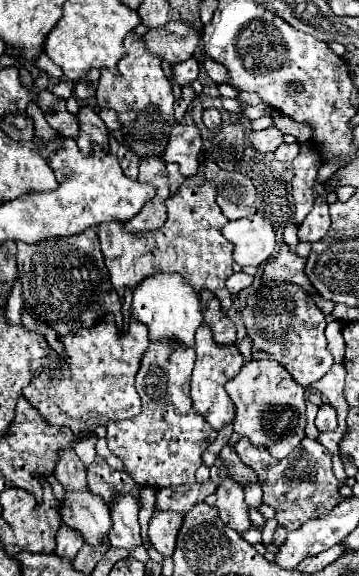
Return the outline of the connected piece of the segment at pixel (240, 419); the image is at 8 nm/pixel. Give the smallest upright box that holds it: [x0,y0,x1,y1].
[225,361,305,459]

